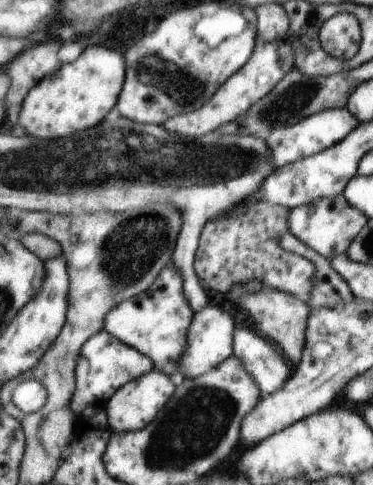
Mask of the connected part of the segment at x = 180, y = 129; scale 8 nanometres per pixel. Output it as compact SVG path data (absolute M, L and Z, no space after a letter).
M258 38L249 60L237 73L227 78L225 82L215 89L205 104L197 110L169 117L163 126L172 133L179 136L198 137L209 133L222 126L233 125L255 101L259 101L265 96L294 66L294 50L289 41L265 42Z

